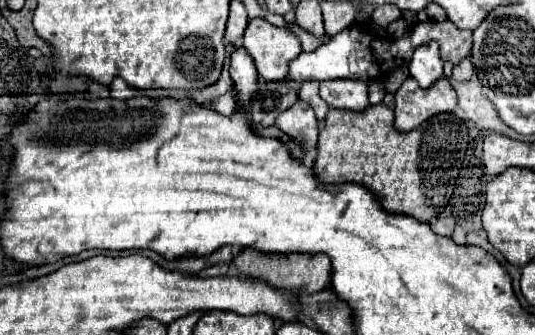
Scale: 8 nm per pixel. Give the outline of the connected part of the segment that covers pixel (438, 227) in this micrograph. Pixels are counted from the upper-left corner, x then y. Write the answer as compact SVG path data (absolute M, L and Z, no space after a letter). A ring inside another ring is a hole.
M437 216L437 218L433 218L433 232L435 234L441 234L441 236L451 236L451 232L453 232L453 224L455 224L455 220L453 218L443 218L443 216Z

